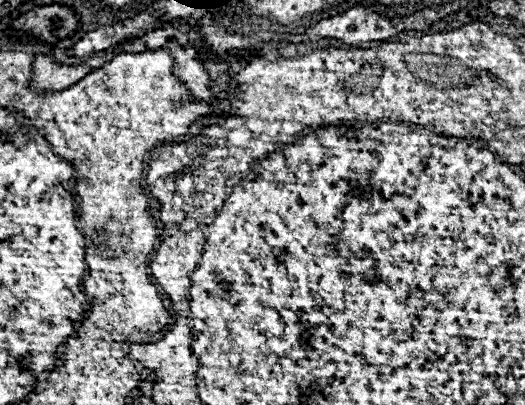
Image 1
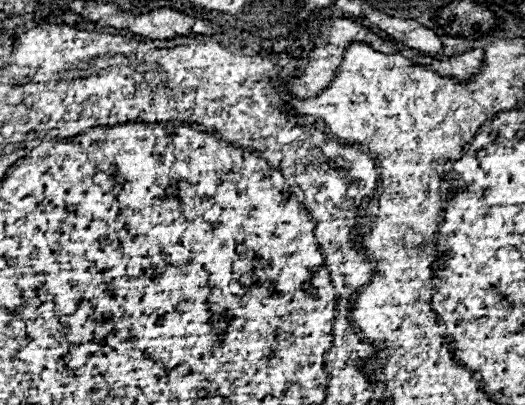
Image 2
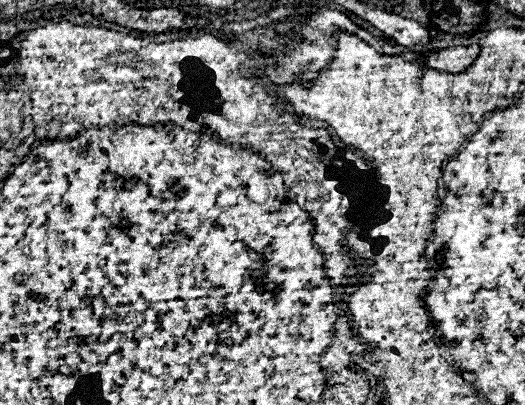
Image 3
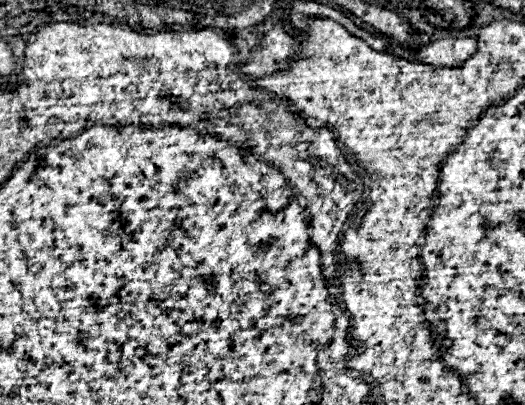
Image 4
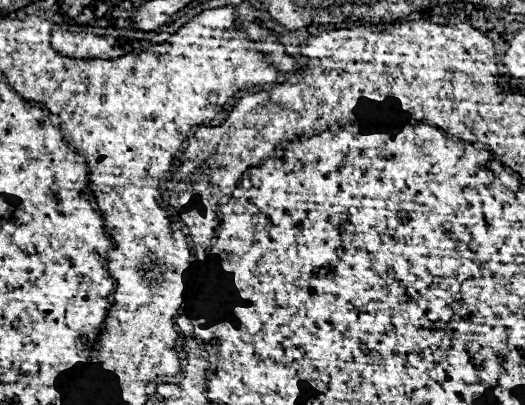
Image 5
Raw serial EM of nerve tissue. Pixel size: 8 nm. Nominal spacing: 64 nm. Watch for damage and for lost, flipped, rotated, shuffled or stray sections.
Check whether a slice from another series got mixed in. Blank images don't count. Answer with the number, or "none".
none

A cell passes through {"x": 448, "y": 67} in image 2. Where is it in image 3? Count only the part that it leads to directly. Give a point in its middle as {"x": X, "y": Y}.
{"x": 456, "y": 59}

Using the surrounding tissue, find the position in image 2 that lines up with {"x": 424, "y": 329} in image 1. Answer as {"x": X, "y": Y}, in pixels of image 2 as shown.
{"x": 100, "y": 329}

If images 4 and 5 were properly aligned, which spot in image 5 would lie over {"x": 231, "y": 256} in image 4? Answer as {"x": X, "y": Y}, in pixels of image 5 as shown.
{"x": 293, "y": 256}

